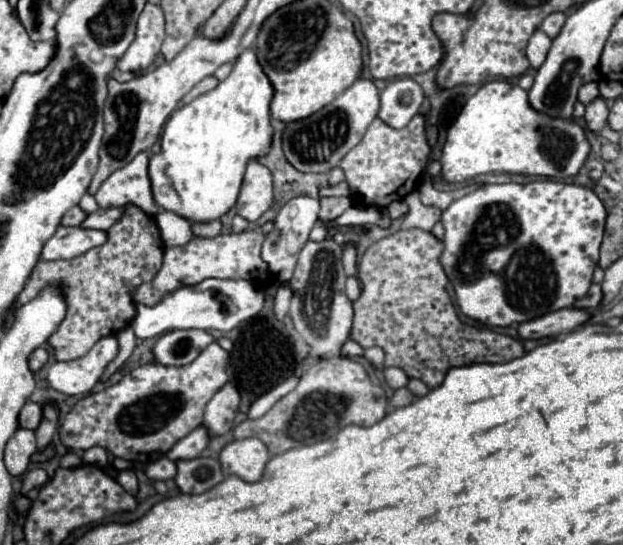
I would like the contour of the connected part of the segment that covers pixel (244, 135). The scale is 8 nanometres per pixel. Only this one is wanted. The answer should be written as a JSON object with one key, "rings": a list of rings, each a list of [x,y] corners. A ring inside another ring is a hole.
{"rings":[[[247,49],[237,59],[231,75],[211,93],[191,103],[183,103],[181,99],[173,115],[167,117],[161,153],[149,159],[155,203],[193,223],[221,219],[237,203],[247,161],[269,151],[273,137],[273,118],[269,115],[271,97],[273,87],[257,63],[255,51]]]}

